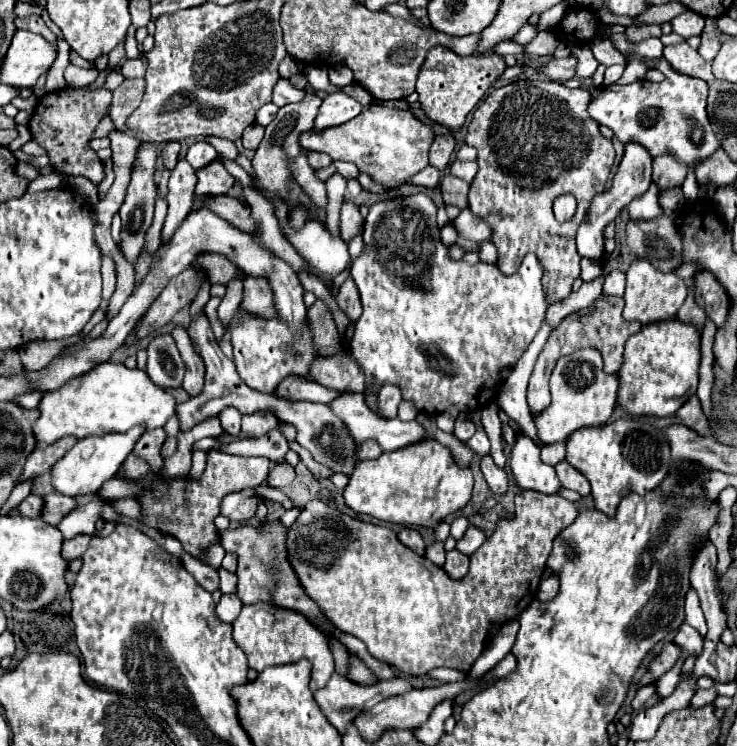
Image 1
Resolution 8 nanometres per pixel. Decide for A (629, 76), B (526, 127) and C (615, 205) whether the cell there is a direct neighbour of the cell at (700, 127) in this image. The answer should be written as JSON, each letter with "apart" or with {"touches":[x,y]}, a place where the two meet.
{"A":{"touches":[629,82]},"B":{"touches":[590,115]},"C":{"touches":[643,145]}}

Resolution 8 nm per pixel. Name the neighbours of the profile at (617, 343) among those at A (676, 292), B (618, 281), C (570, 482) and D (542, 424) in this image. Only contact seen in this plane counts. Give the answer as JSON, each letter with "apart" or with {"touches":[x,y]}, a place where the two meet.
{"A":{"touches":[624,317]},"B":{"touches":[612,294]},"C":"apart","D":{"touches":[570,354]}}

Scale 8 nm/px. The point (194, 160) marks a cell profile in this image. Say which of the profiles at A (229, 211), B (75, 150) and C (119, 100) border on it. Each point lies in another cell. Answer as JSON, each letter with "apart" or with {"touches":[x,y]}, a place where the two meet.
{"A":"apart","B":"apart","C":"apart"}

